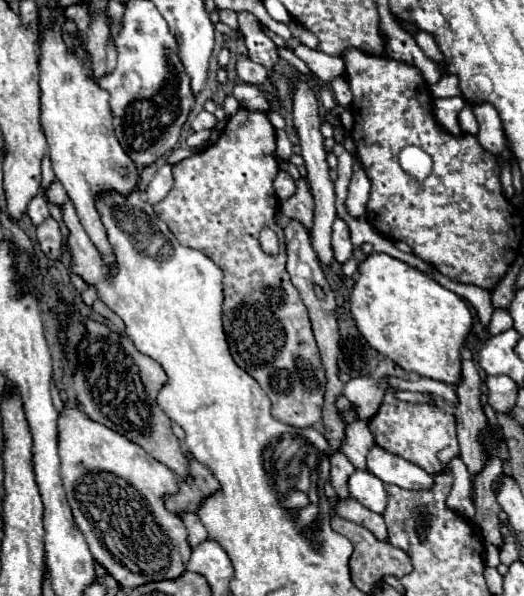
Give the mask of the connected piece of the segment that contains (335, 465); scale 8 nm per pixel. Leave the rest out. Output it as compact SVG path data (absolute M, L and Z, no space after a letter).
M334 452L330 456L330 464L332 464L332 470L330 470L330 484L336 488L336 494L338 498L350 498L350 492L348 492L348 478L350 474L356 470L352 466L352 462L342 454L342 452Z

